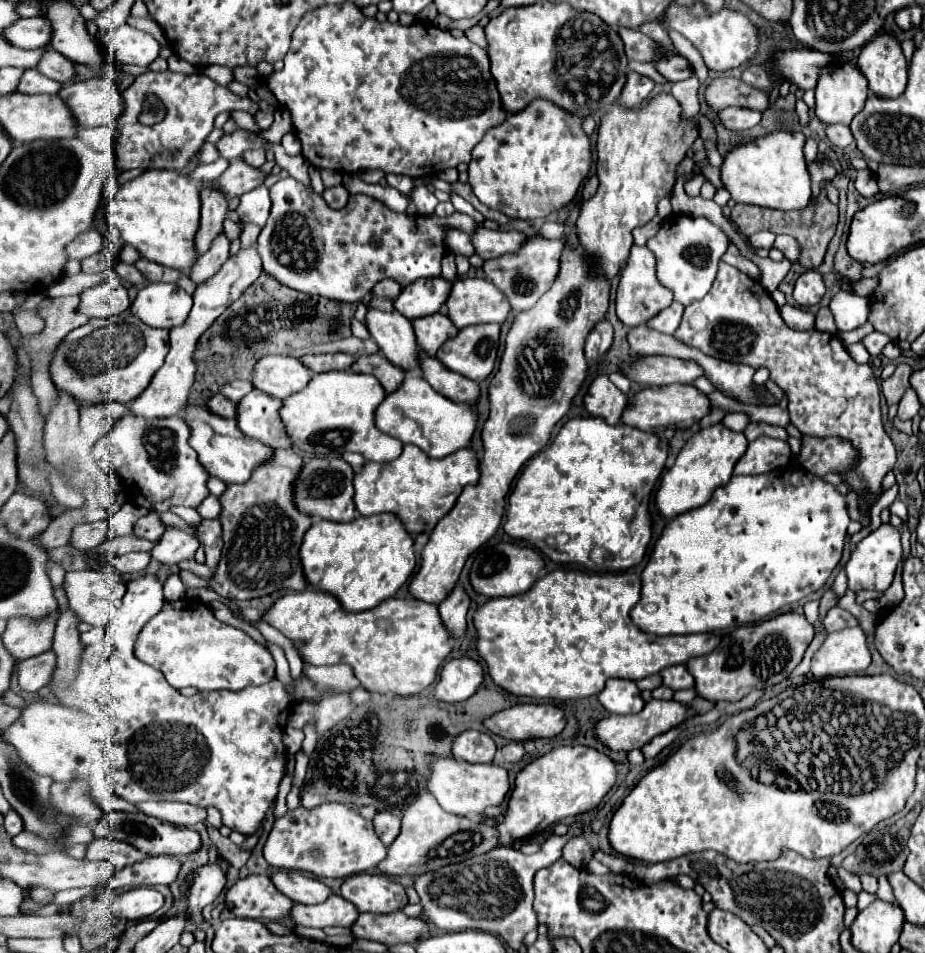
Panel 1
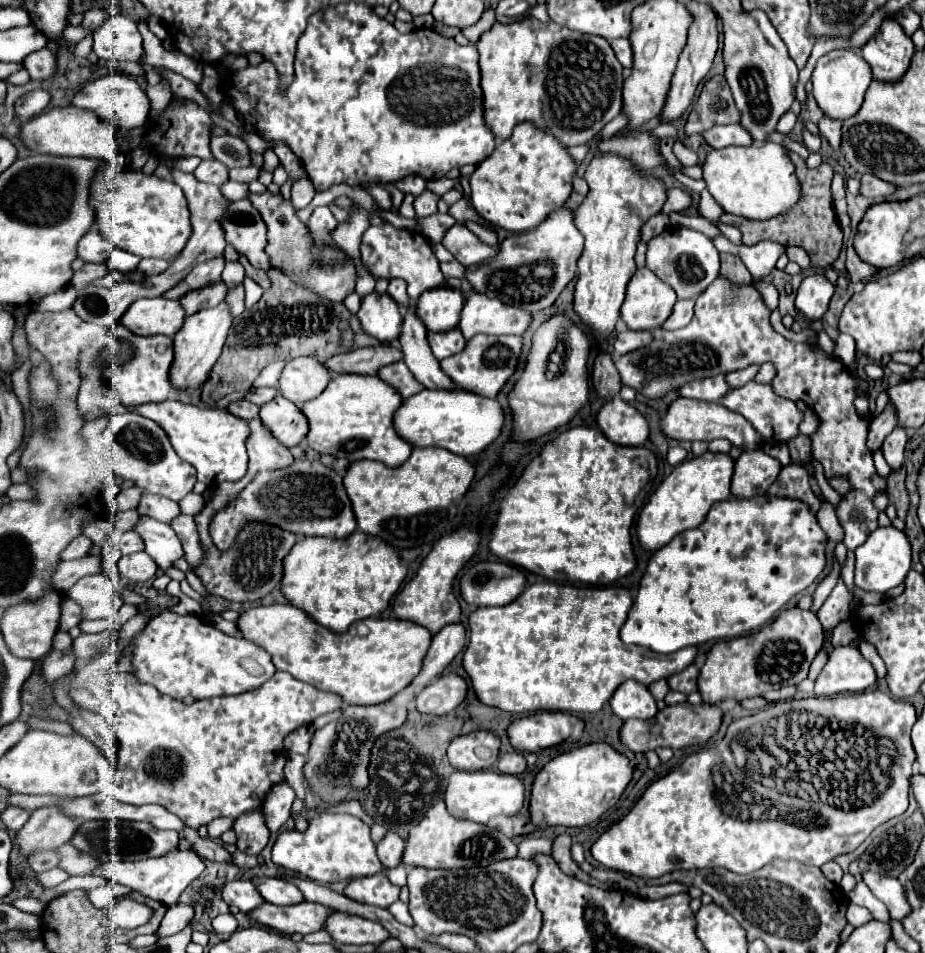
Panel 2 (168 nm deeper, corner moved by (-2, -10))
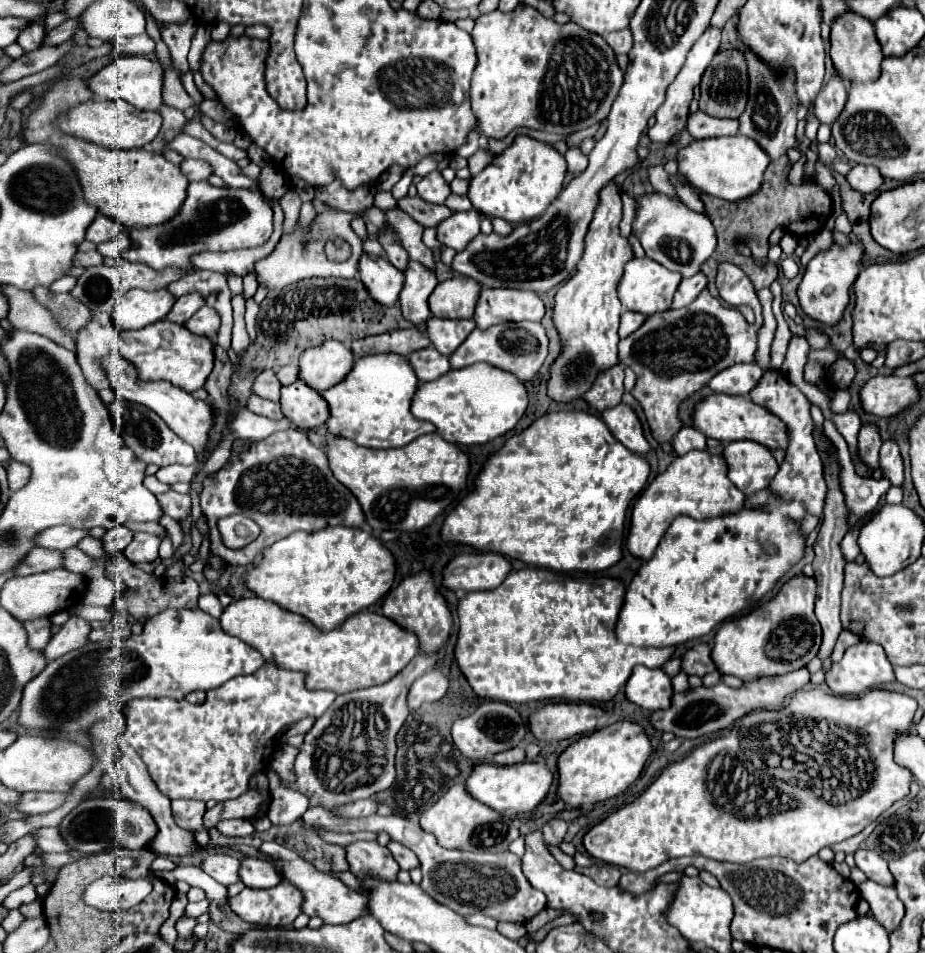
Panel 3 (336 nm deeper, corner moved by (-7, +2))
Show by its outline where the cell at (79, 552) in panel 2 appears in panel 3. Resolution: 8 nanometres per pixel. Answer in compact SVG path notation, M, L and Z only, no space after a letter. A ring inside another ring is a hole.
M55 526L55 528L47 528L45 532L41 532L35 542L37 546L43 548L51 548L51 550L67 550L79 544L81 538L85 538L89 534L89 530L83 528L71 528L71 526Z

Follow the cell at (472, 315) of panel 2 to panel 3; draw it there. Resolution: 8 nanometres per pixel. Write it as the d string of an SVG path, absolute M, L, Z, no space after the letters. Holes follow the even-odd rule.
M485 288L479 294L473 320L477 328L483 330L503 320L539 322L543 314L545 306L535 292L511 288Z

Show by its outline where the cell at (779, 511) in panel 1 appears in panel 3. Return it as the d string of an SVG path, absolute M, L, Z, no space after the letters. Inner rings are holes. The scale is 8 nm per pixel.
M743 506L741 512L729 512L729 516L717 516L711 520L693 520L691 516L677 516L673 520L673 524L669 526L667 534L661 538L653 558L647 560L639 568L639 572L635 574L631 584L627 586L627 598L625 598L625 604L621 608L615 634L625 644L635 644L635 646L677 646L677 644L701 638L701 636L709 634L715 626L723 624L725 620L729 620L737 614L743 614L743 612L751 610L753 606L757 606L775 588L775 584L805 556L805 548L807 548L805 542L807 542L807 536L803 536L801 520L793 518L785 508L747 508L747 506Z

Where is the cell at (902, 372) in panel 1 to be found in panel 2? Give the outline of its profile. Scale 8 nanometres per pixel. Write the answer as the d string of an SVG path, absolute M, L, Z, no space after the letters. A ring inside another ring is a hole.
M884 408L884 412L880 416L874 416L870 420L870 426L868 426L868 440L866 440L866 446L870 448L870 452L876 452L884 438L896 428L894 424L894 414L890 412L890 408Z

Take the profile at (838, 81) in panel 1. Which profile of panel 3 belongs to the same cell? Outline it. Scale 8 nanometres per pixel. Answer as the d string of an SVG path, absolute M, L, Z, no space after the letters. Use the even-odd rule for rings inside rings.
M847 12L833 22L829 54L833 60L835 72L839 72L839 76L843 76L843 80L847 82L869 82L869 80L879 78L879 66L881 66L883 54L875 38L873 24L855 12Z

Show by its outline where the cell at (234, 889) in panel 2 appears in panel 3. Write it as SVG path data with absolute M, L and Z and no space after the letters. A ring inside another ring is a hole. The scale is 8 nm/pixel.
M219 852L219 854L207 856L201 868L219 884L231 886L239 882L239 864L241 860L237 856L231 856L229 852Z

